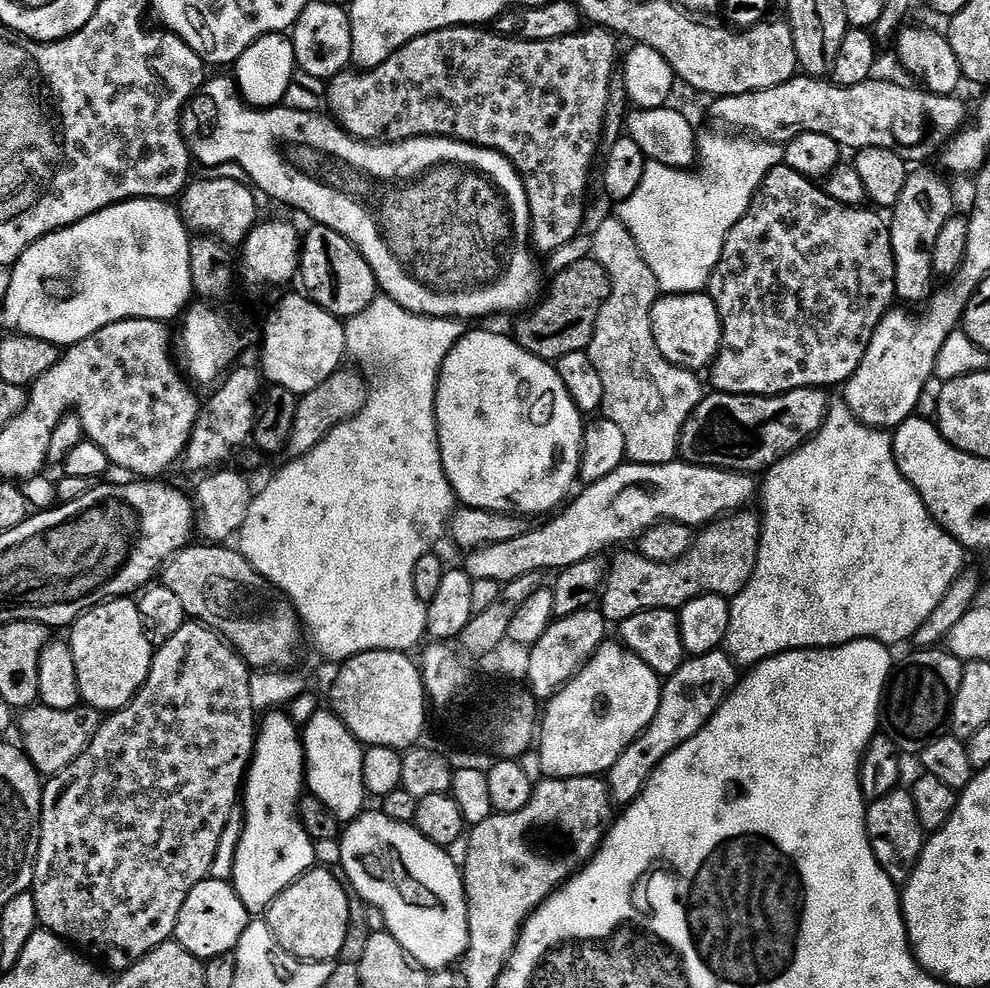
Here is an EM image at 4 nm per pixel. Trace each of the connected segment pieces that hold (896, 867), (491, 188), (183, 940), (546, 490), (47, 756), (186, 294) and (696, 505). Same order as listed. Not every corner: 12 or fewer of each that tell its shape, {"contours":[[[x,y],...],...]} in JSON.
{"contours":[[[911,791],[871,801],[878,866],[907,884],[926,843]],[[216,76],[180,130],[418,316],[523,309],[528,195],[476,144],[357,140]],[[229,881],[188,892],[175,943],[201,962],[235,953],[250,923]],[[465,331],[436,429],[461,505],[555,513],[582,414],[549,361]],[[87,706],[23,709],[22,747],[44,778],[59,777],[102,723]],[[124,200],[34,242],[2,302],[71,346],[172,322],[194,296],[190,229]],[[633,464],[533,532],[467,555],[473,580],[555,573],[693,530],[757,495],[746,472]]]}

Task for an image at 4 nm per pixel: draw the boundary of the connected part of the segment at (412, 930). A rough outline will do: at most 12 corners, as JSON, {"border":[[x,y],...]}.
{"border":[[382,810],[343,829],[339,863],[429,970],[461,963],[461,865]]}

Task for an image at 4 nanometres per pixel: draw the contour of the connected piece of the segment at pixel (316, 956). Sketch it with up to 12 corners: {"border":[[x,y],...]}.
{"border":[[327,867],[304,873],[266,909],[282,950],[332,962],[350,902]]}

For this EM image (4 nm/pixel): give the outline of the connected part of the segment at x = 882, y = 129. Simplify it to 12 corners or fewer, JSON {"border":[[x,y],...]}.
{"border":[[797,74],[712,116],[770,144],[928,160],[965,127],[959,95]]}

